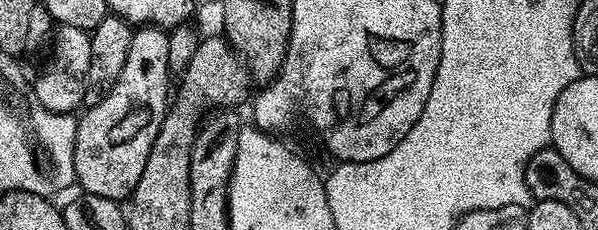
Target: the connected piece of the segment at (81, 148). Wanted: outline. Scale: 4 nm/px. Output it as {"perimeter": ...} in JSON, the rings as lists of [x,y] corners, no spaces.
{"perimeter":[[[139,26],[134,31],[132,45],[128,45],[128,61],[124,61],[124,70],[116,85],[112,85],[109,95],[105,95],[95,107],[86,107],[81,112],[76,129],[74,178],[85,194],[115,201],[126,201],[133,195],[140,173],[144,173],[148,153],[152,153],[152,145],[160,133],[172,95],[169,40],[170,36],[163,28]]]}

